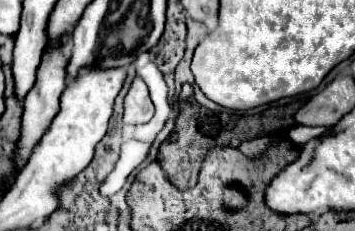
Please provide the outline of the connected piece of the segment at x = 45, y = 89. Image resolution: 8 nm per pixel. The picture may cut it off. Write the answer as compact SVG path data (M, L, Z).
M71 32L63 34L59 46L47 46L43 50L43 60L39 64L39 72L37 72L37 80L35 80L35 88L31 88L31 92L25 96L25 112L23 112L23 132L19 138L19 148L17 148L17 168L27 164L27 158L31 154L31 148L37 144L37 140L43 136L43 132L49 128L51 118L57 114L59 110L59 96L65 90L67 84L67 54L65 54L65 46L71 42Z

